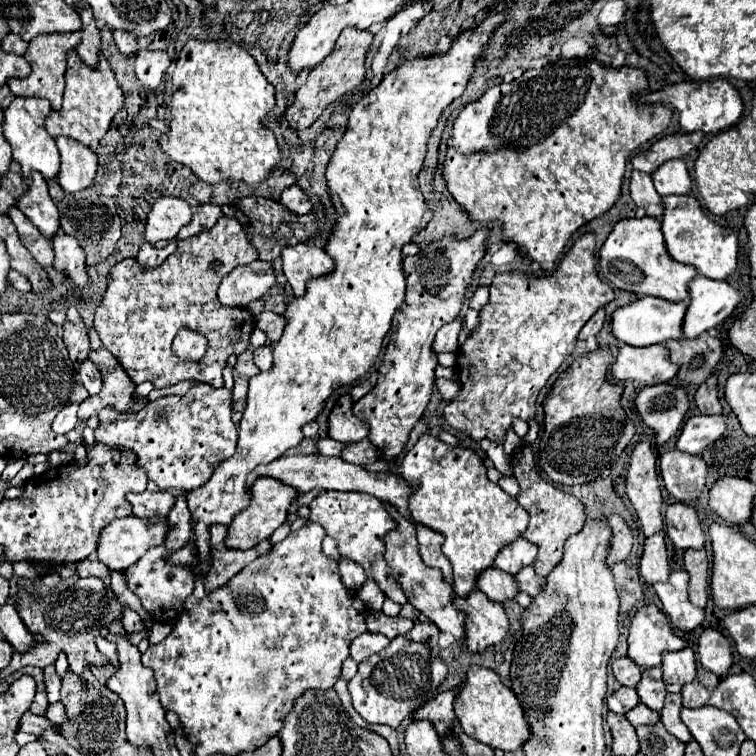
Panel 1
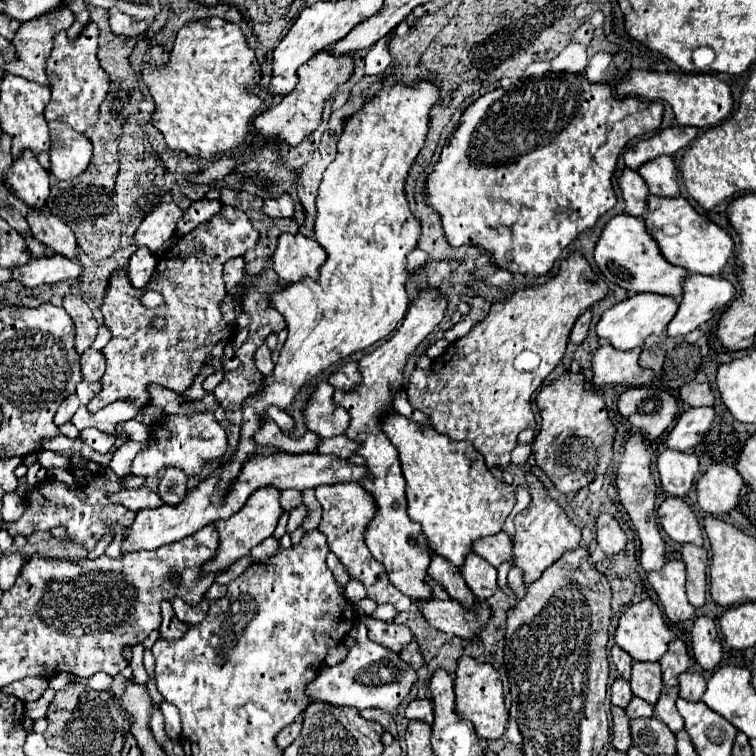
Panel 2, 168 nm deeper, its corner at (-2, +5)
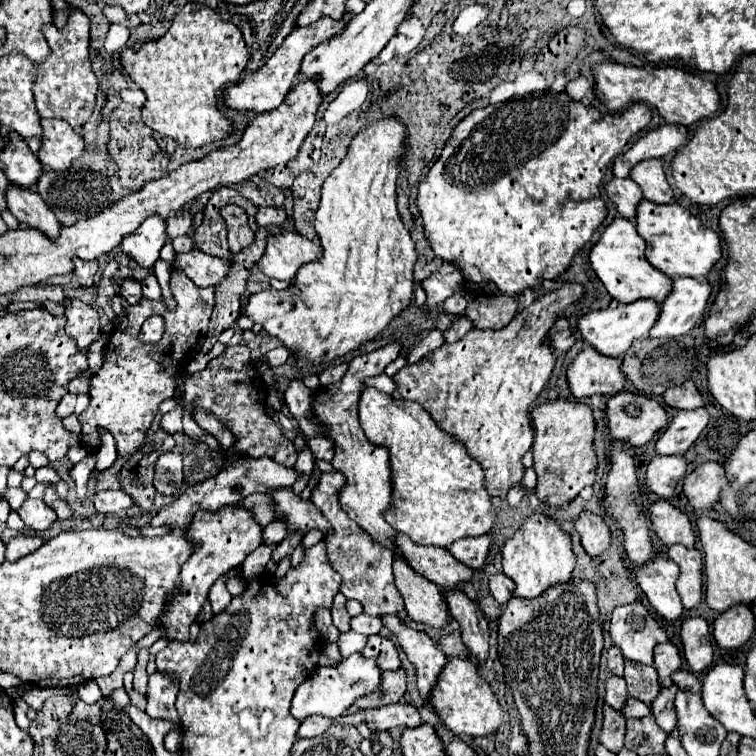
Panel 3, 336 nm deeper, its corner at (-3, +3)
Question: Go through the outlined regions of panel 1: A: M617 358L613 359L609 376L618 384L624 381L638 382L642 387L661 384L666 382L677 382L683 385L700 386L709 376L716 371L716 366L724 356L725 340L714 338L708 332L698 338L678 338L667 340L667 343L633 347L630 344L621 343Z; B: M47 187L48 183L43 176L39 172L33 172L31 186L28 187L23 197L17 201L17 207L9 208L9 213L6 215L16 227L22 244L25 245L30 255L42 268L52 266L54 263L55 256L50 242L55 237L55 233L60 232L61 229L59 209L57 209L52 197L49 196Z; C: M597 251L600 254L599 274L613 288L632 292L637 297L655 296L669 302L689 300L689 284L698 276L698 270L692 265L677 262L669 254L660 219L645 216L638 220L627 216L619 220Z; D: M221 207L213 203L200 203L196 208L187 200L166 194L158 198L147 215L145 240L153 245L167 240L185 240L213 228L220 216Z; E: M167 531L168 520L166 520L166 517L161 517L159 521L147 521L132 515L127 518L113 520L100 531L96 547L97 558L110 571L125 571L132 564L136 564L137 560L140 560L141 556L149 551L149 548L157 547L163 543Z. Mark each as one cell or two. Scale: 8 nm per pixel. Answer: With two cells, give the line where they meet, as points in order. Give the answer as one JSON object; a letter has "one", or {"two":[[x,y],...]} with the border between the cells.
{"A":{"two":[[666,343],[665,345],[669,350],[669,358],[678,367],[676,379]]},"B":{"two":[[15,207],[38,229],[49,243]]},"C":"one","D":{"two":[[195,208],[192,217],[176,234],[176,238]]},"E":"one"}

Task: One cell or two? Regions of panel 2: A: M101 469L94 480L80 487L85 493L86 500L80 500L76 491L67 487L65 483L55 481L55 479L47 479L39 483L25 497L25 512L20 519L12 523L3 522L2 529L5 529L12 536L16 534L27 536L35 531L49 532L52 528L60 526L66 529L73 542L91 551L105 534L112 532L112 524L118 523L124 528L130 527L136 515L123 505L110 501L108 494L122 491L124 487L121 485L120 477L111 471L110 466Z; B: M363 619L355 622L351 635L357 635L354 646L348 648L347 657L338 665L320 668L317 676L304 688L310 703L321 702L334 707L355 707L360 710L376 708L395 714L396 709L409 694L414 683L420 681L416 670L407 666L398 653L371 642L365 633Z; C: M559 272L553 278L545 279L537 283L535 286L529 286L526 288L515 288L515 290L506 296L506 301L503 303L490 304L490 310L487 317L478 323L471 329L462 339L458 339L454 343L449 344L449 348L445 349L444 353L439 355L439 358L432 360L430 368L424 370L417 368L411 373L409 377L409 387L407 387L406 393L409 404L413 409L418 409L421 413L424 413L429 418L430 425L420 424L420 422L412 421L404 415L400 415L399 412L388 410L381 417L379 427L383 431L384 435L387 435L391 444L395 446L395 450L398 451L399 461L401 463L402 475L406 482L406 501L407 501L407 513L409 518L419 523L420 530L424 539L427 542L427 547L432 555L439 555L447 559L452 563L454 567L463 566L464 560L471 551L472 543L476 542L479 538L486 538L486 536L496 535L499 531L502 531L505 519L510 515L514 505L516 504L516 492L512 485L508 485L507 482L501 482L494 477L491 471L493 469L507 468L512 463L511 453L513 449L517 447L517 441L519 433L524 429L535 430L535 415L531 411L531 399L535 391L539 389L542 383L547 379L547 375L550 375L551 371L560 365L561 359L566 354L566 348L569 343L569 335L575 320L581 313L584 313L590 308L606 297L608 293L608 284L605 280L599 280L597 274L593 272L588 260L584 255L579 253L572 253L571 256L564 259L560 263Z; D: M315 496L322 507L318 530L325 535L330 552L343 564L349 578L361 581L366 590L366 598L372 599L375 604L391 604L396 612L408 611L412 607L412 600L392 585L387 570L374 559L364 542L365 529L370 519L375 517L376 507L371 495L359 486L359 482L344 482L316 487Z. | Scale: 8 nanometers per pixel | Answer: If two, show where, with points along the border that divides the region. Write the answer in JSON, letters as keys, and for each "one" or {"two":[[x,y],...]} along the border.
{"A":"one","B":"one","C":{"two":[[429,425],[455,440],[466,439],[483,457],[490,471]]},"D":"one"}

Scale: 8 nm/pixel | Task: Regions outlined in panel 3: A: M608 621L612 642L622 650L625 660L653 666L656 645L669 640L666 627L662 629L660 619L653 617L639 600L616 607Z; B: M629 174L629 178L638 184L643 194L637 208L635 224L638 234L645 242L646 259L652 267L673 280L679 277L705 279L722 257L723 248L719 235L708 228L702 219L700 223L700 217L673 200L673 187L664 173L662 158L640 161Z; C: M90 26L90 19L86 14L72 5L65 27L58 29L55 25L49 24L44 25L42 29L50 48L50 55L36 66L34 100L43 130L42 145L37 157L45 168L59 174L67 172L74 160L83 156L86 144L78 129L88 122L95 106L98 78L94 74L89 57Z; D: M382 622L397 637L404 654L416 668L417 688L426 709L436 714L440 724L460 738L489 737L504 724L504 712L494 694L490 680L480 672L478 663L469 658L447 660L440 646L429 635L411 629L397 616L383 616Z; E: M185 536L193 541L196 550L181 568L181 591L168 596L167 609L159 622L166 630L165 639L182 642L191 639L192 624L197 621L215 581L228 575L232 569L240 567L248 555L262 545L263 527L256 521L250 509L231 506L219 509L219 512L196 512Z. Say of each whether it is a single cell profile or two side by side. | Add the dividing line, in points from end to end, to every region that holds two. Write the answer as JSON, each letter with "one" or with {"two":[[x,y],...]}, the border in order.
{"A":"one","B":{"two":[[643,198],[657,203],[673,201]]},"C":{"two":[[41,118],[60,118],[77,130]]},"D":{"two":[[447,660],[439,672],[438,680],[428,698],[434,712]]},"E":"one"}

